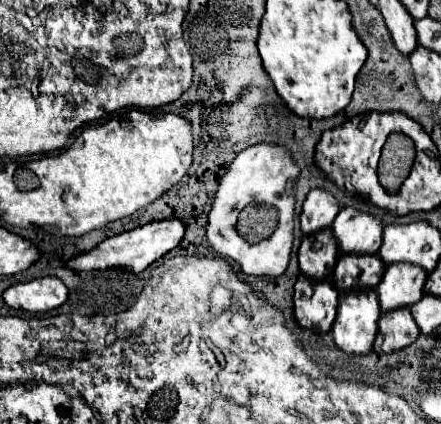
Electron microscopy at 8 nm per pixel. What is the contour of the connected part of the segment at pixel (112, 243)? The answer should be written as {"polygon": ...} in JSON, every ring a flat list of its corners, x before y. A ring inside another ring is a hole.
{"polygon":[[162,219,162,221,152,221,146,223,142,227,136,227,132,231,108,237,106,241,102,241,100,245,96,245,92,251,82,253,78,257,74,257,68,267,74,271,94,271,94,269,108,269,108,267,126,267,134,273,144,271,150,263,154,263,156,259,160,259,162,255,166,255,168,251,172,251,184,237,186,225,180,223,180,219]]}

